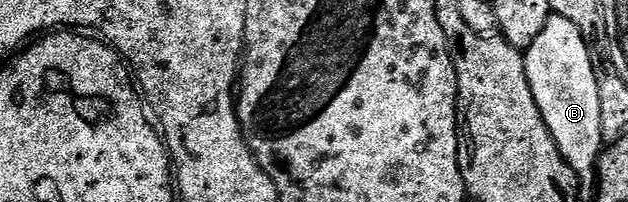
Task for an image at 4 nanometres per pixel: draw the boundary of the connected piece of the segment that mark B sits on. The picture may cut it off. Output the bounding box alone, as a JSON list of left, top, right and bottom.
[524,16,602,186]

